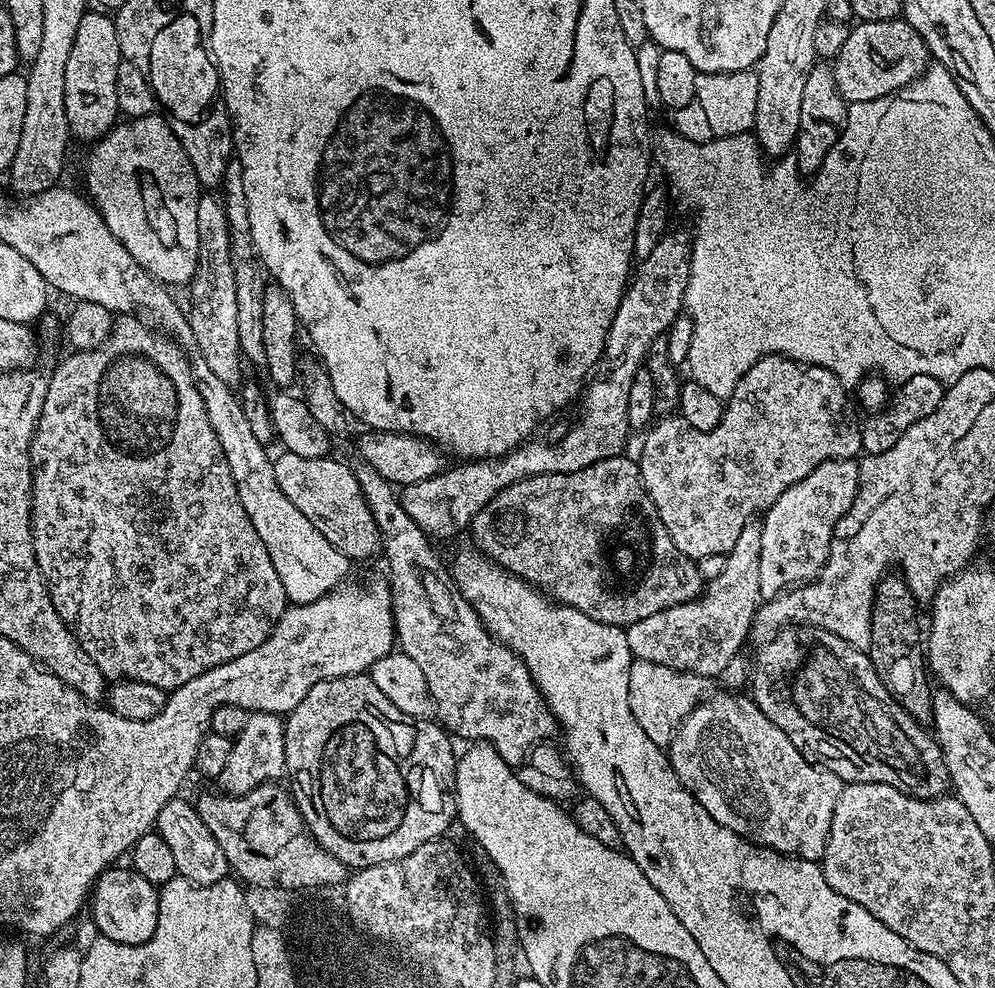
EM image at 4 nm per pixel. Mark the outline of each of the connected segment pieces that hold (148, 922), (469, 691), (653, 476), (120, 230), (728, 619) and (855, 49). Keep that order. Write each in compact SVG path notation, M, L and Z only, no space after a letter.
M113 866L106 869L90 893L90 908L92 904L92 920L96 923L96 932L99 935L110 938L119 944L144 944L155 934L160 917L160 893L157 885L146 882L142 874L138 874L131 866Z
M357 459L355 463L351 465L352 473L354 478L358 478L358 486L362 486L362 494L380 531L382 556L388 559L386 579L392 590L392 613L396 621L398 648L410 658L414 658L414 662L418 662L419 668L422 669L426 686L430 686L430 694L436 703L439 723L453 737L461 736L462 739L468 740L464 742L494 745L507 764L519 766L525 763L535 745L553 739L556 728L558 732L558 721L548 709L544 695L532 681L524 659L492 635L490 629L480 621L480 615L463 596L453 591L447 583L444 585L438 577L424 576L423 570L416 565L416 560L427 558L429 537L415 524L414 519L404 512L394 485L382 478L382 474L378 474L378 470L374 470L374 466L364 460Z
M774 355L761 356L758 362L754 362L754 366L750 366L750 370L746 370L746 374L742 374L742 378L736 383L735 390L724 404L721 421L714 429L707 432L696 430L679 414L668 414L657 419L643 433L644 445L640 448L640 456L638 455L640 477L650 502L654 502L658 510L658 518L662 518L662 526L666 526L670 538L674 538L674 546L678 546L681 557L698 561L706 558L707 555L728 556L748 520L753 519L761 510L768 509L781 494L790 490L790 486L794 486L794 482L802 482L802 478L806 478L810 470L822 466L822 462L827 460L850 460L859 457L862 452L861 421L858 416L856 420L856 412L852 406L854 407L854 400L849 389L845 388L842 382L838 382L838 378L830 370L813 364L801 364L800 361L791 360L788 356Z
M160 114L138 116L117 123L111 132L100 137L98 146L89 148L92 149L84 164L84 184L88 187L87 195L100 211L100 217L106 226L110 226L110 234L123 242L134 262L138 262L161 284L187 285L196 273L200 257L198 202L202 189L186 150L172 133L171 123Z
M705 587L696 599L658 610L658 614L642 618L642 622L627 625L626 631L635 659L716 678L735 656L741 655L740 647L749 639L755 614L734 610L734 598L728 598L728 594L712 594Z
M902 18L866 21L850 27L849 37L831 61L834 82L849 104L870 102L905 88L928 69L930 53L926 42Z

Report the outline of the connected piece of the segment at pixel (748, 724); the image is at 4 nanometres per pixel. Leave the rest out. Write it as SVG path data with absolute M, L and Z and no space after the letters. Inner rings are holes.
M720 690L717 696L701 700L682 721L667 749L674 774L714 822L749 837L759 847L819 861L845 781L813 763L752 699L740 695L744 694Z

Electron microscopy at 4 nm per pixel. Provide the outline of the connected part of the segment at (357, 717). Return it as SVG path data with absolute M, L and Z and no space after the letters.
M361 674L358 676L343 676L333 680L323 680L318 682L294 706L292 712L287 713L284 720L284 737L286 738L286 776L290 783L292 799L296 801L298 810L302 814L305 825L312 837L315 838L317 845L323 851L329 852L339 863L346 865L349 870L359 870L378 866L382 862L394 862L431 840L439 840L445 835L444 832L451 826L452 820L457 819L456 815L456 761L457 753L452 753L453 737L439 723L432 720L419 720L410 714L402 714L378 686L374 686L371 675Z

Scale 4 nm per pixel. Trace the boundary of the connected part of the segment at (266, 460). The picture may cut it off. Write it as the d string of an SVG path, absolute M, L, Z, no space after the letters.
M199 354L191 357L192 377L196 379L198 394L202 394L202 402L206 406L206 414L210 417L210 426L214 426L214 434L218 434L218 444L222 446L222 454L226 454L226 466L230 466L230 478L234 478L234 490L238 490L238 502L242 502L242 510L246 510L246 518L250 518L254 530L258 530L258 538L262 538L262 546L266 546L266 554L270 554L270 562L274 562L274 570L278 570L278 578L282 586L286 589L286 598L289 605L309 604L325 596L328 592L341 587L348 576L350 561L322 534L318 534L315 526L282 494L282 486L278 486L278 478L274 478L273 457L268 456L269 449L254 438L253 431L250 430L249 423L240 405L240 397L210 366L206 364L206 358Z

